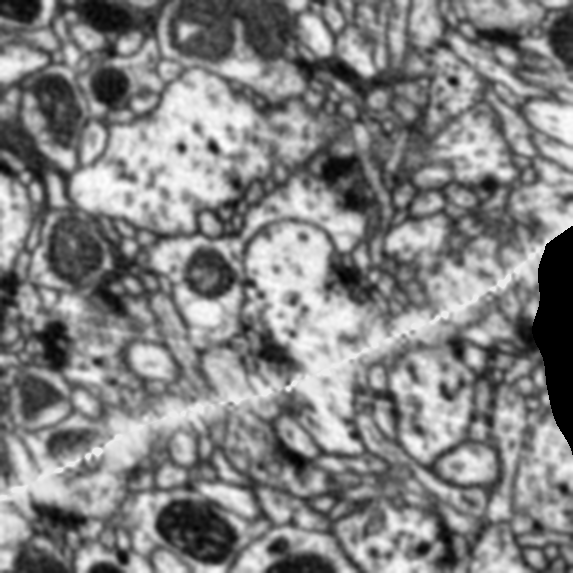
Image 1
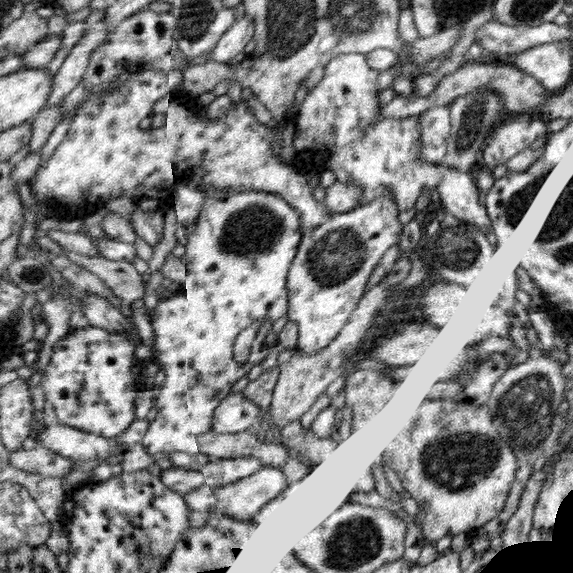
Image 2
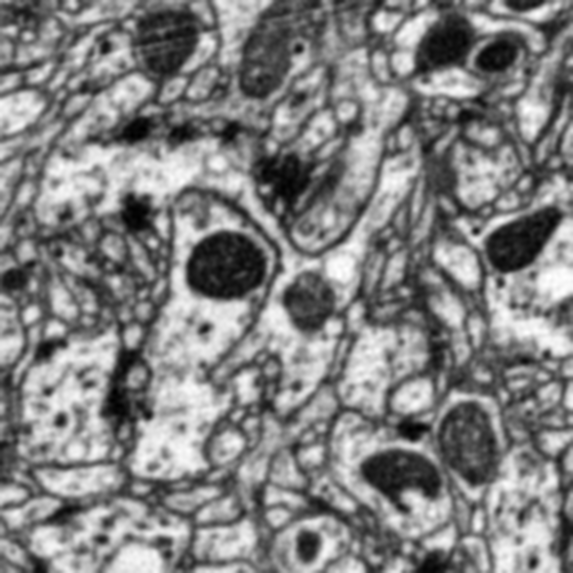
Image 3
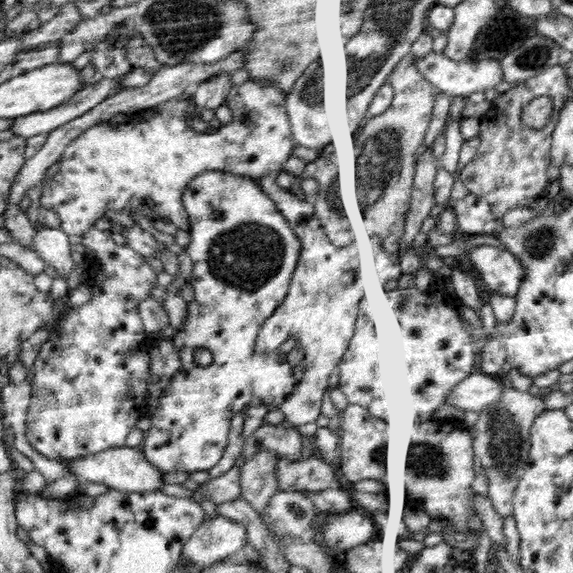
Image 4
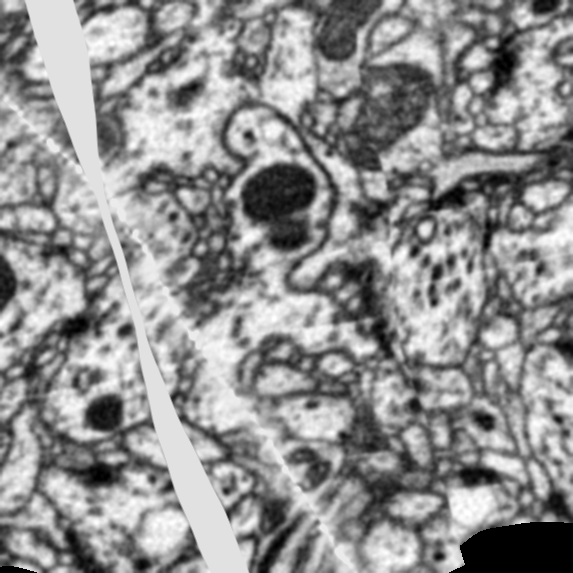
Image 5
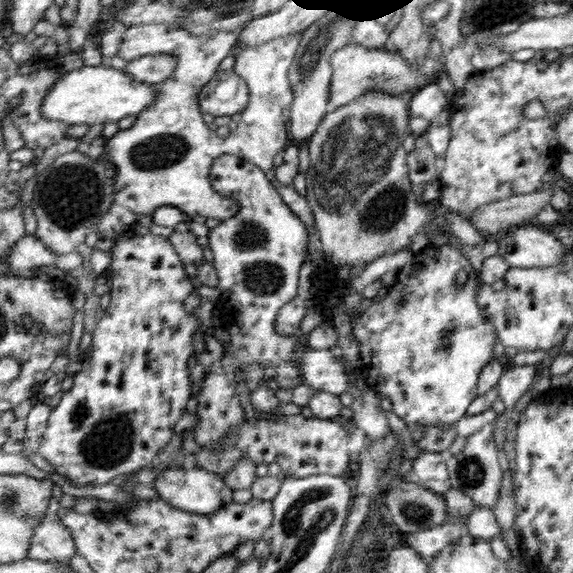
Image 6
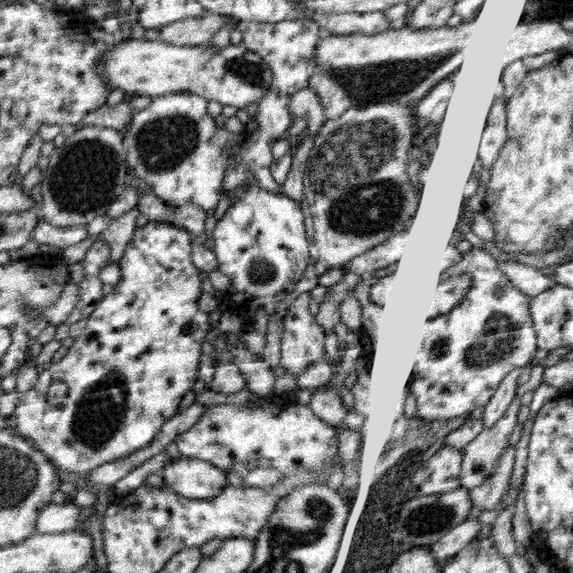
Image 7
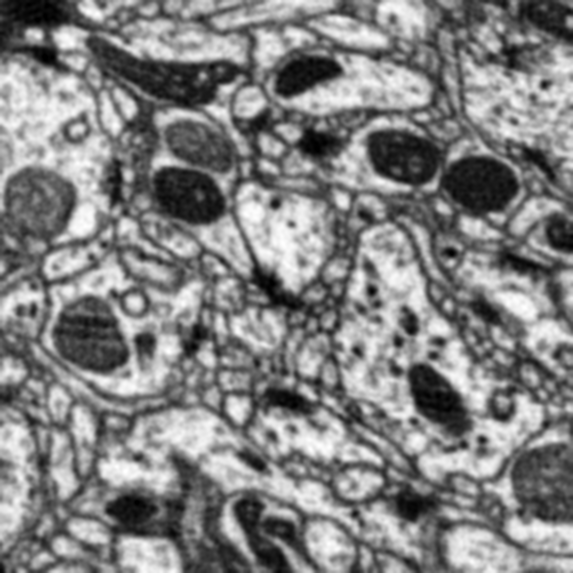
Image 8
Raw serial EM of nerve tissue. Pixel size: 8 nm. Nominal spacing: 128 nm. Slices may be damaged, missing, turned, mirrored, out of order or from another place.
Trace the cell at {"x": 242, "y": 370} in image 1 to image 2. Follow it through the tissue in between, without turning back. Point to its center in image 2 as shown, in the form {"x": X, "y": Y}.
{"x": 301, "y": 379}

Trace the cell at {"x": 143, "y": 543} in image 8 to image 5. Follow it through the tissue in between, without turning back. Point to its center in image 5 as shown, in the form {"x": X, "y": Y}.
{"x": 391, "y": 549}

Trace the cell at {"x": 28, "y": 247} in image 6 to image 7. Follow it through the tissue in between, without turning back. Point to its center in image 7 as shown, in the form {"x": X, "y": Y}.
{"x": 46, "y": 235}

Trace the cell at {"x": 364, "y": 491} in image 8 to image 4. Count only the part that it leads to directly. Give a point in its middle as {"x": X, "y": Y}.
{"x": 126, "y": 469}

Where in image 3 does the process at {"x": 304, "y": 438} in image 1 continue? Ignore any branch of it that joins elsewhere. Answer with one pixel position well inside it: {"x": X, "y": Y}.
{"x": 228, "y": 445}

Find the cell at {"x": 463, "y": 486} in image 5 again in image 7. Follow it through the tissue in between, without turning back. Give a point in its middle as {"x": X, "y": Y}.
{"x": 476, "y": 571}

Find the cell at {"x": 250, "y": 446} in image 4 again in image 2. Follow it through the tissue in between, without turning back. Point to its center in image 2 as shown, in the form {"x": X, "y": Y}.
{"x": 313, "y": 449}

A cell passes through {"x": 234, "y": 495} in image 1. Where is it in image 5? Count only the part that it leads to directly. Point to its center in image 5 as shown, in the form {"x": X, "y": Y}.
{"x": 248, "y": 519}

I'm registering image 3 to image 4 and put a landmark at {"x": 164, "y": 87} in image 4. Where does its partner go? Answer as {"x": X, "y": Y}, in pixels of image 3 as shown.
{"x": 155, "y": 94}

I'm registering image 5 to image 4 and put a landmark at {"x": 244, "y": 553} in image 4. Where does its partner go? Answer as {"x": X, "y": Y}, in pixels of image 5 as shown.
{"x": 286, "y": 511}

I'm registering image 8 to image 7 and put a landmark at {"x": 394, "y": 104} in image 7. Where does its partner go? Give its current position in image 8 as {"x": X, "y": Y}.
{"x": 160, "y": 101}

